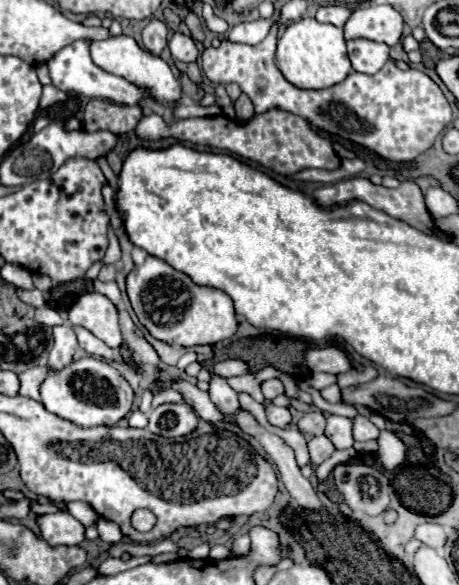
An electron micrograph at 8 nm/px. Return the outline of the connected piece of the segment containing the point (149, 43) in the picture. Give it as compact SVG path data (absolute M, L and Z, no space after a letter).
M150 21L142 31L142 43L148 53L160 55L168 43L168 27L164 25L164 21Z

